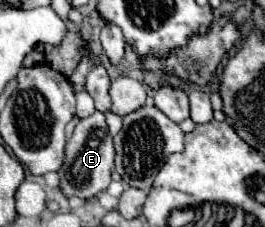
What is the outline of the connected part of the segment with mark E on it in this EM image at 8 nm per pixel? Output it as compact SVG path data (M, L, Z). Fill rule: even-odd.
M95 112L89 118L83 118L77 126L73 136L67 140L65 146L65 160L63 166L59 168L59 188L61 192L71 198L83 198L83 200L93 200L99 192L107 190L111 184L111 174L113 174L113 160L115 160L115 148L113 148L113 136L107 128L105 116L101 112Z

